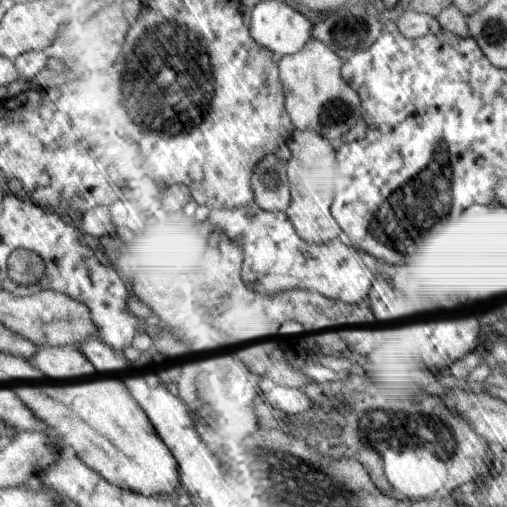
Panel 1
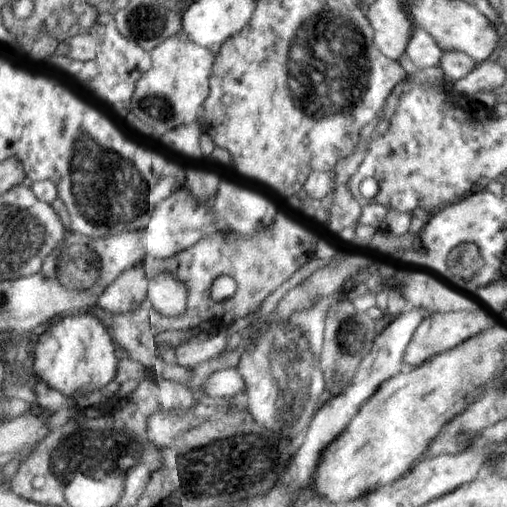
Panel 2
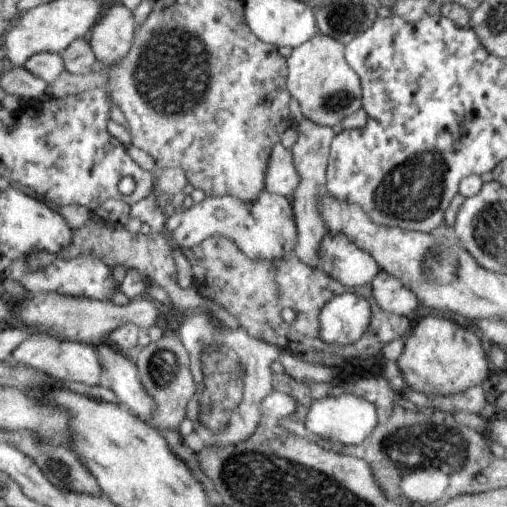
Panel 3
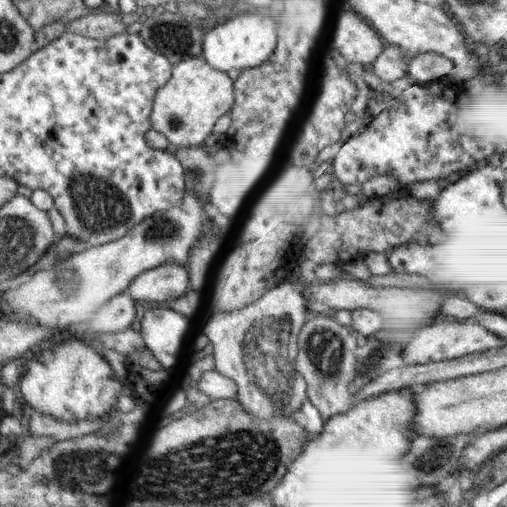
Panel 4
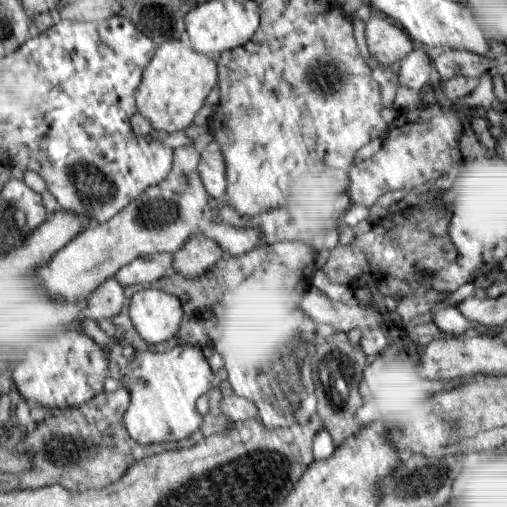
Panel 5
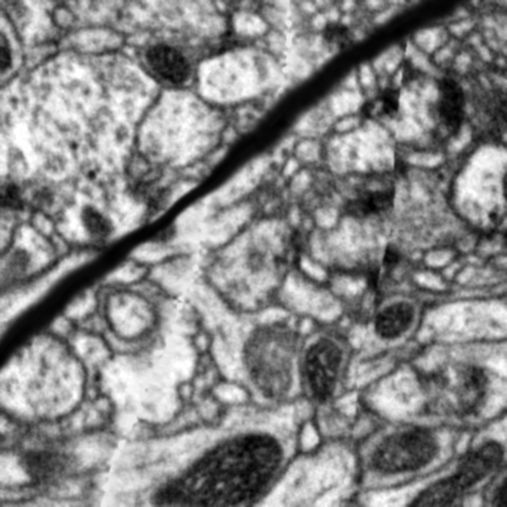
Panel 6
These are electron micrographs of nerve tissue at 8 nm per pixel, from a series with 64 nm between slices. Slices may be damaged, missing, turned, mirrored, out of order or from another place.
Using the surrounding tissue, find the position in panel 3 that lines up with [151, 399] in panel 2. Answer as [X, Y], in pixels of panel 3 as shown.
[362, 392]

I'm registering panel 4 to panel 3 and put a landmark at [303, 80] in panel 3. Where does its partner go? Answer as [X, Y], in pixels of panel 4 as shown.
[217, 100]

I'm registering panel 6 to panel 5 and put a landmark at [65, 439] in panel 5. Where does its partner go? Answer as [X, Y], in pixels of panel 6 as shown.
[49, 449]

